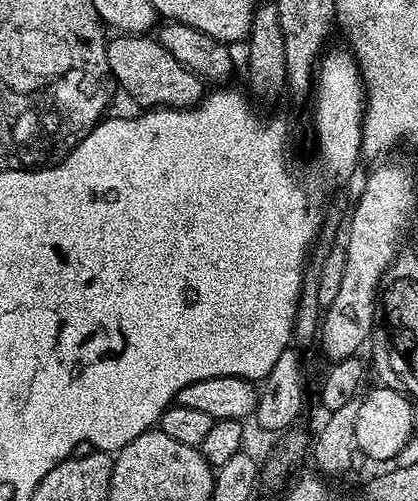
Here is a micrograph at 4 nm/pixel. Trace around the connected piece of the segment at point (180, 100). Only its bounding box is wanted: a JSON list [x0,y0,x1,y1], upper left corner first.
[106,34,205,109]

